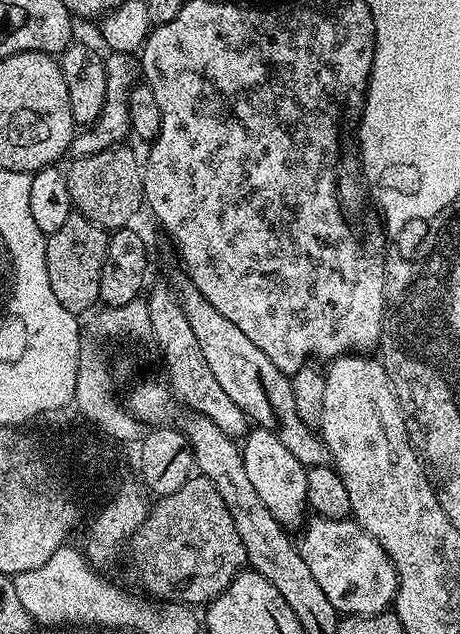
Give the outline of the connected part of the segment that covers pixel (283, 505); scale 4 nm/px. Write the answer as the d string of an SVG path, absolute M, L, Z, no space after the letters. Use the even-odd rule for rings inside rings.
M250 427L243 437L240 449L243 467L247 469L247 479L251 481L251 486L255 486L259 498L263 498L263 506L267 506L267 510L271 510L273 517L280 524L284 524L286 529L293 530L297 523L300 525L301 515L307 512L307 469L305 465L301 464L299 458L295 458L295 454L291 454L291 450L287 450L287 446L283 446L283 442L279 442L279 438L275 438L275 434L266 428Z

